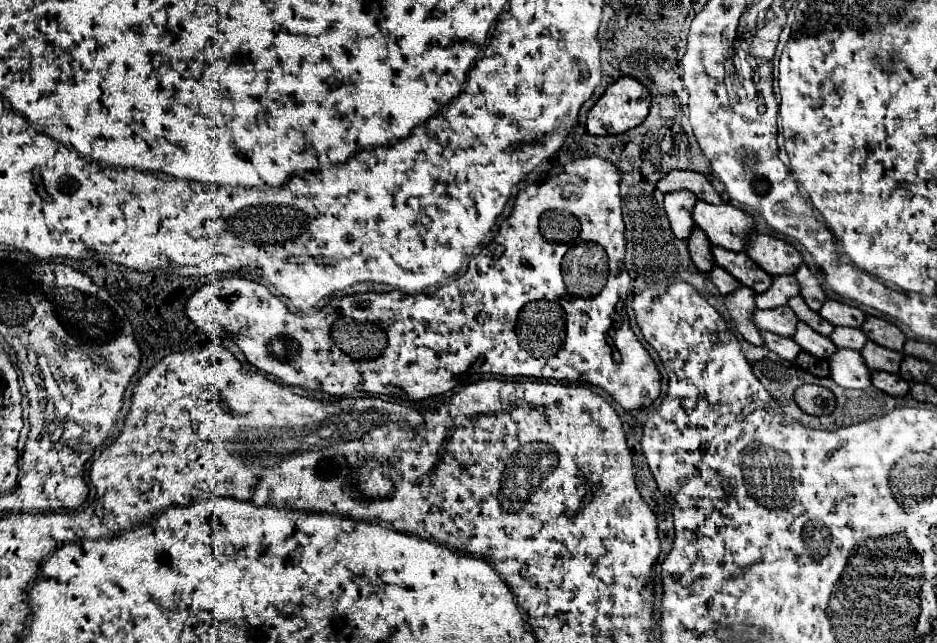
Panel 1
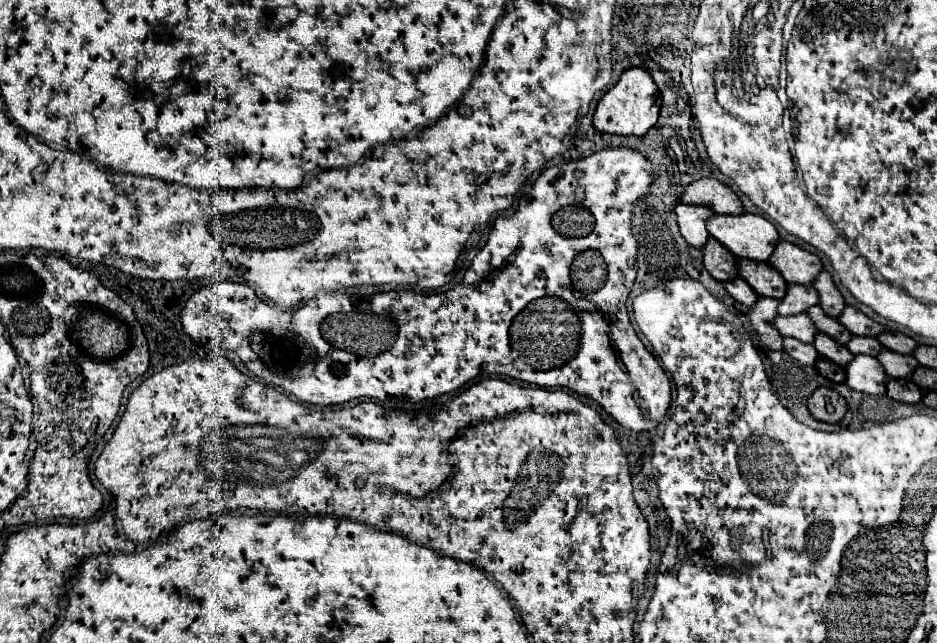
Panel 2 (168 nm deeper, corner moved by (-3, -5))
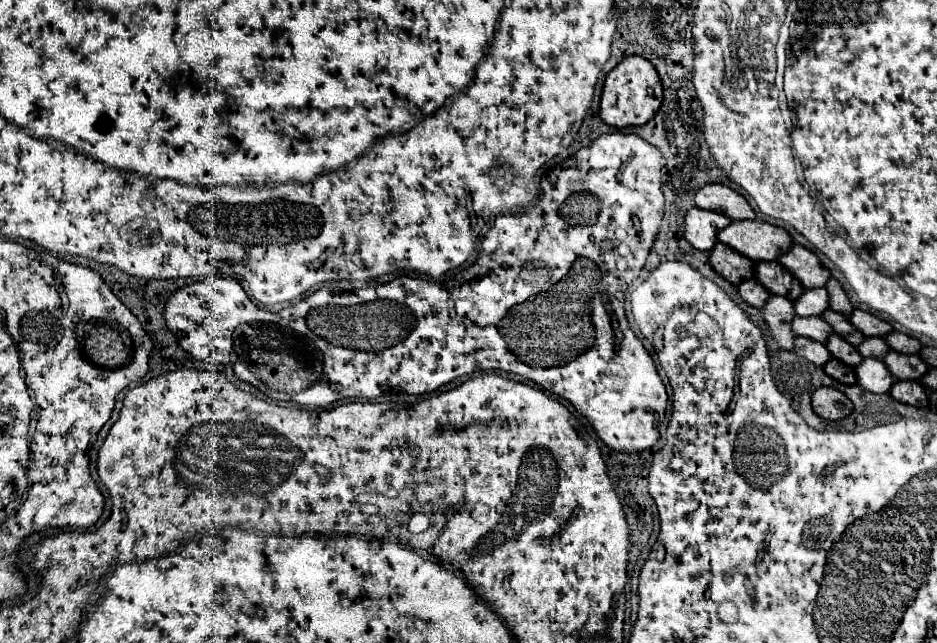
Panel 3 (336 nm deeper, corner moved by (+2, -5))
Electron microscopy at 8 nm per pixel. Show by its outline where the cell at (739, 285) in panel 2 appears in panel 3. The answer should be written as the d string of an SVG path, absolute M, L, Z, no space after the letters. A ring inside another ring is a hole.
M748 280L748 282L740 284L738 290L740 290L740 296L742 296L750 306L756 306L756 308L764 308L766 300L770 298L770 292L768 292L762 284L758 284L756 280Z

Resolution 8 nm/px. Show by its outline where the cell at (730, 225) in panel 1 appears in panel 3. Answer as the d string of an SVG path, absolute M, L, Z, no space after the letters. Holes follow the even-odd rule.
M760 220L732 222L720 230L718 240L754 262L776 260L792 246L792 238L784 228Z

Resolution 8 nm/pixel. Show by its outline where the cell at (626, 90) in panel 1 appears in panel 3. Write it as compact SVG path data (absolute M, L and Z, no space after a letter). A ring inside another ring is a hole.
M628 56L606 76L602 104L600 104L600 116L606 124L616 126L616 128L640 126L654 118L660 104L662 104L662 82L658 78L656 68L642 56ZM648 88L654 90L652 96L648 94Z

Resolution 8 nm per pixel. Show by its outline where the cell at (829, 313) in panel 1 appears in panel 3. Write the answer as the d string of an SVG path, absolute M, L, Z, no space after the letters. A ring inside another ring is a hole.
M854 310L854 314L850 316L850 322L852 322L864 336L882 336L882 338L884 338L886 334L890 334L890 332L894 330L888 322L876 318L874 314L864 312L864 310Z

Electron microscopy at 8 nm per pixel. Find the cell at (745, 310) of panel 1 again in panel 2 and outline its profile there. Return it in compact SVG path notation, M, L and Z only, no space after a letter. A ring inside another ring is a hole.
M759 298L755 306L749 310L749 322L759 338L759 342L769 350L781 350L781 334L773 328L773 318L777 316L777 300L775 298Z

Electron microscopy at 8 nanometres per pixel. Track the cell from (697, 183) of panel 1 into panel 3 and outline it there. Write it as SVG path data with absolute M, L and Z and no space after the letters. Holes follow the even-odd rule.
M708 184L696 192L696 206L728 216L730 220L754 220L756 214L746 198L724 184Z

